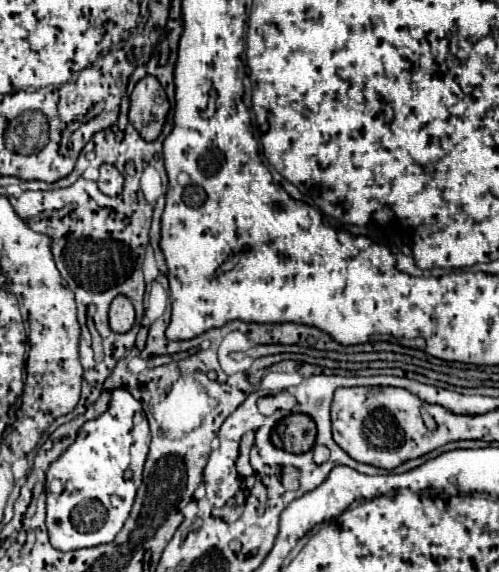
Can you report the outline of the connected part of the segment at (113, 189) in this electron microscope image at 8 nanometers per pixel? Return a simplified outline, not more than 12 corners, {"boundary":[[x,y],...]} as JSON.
{"boundary":[[113,164],[101,166],[99,190],[107,196],[119,196],[123,176]]}

